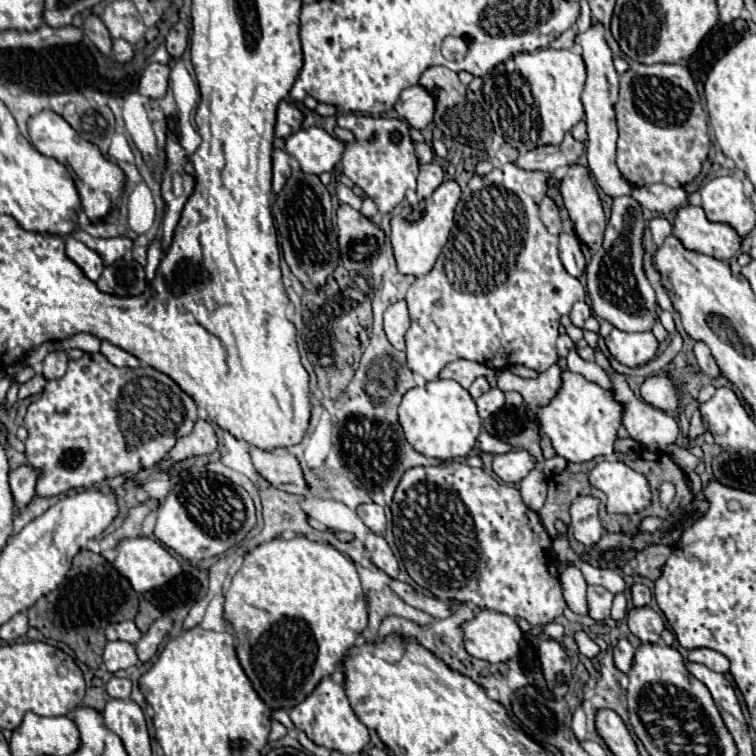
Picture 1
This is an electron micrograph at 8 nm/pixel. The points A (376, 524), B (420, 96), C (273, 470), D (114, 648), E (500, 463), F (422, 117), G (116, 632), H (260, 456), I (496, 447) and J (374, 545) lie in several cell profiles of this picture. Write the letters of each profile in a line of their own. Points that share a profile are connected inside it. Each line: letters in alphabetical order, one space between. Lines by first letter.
A
B F
C H
D
E
G
I
J

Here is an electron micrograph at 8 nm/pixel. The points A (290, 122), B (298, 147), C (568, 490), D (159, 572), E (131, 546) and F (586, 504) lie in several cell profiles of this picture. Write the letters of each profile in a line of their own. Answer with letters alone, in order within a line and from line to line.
A
B
C
D E
F

